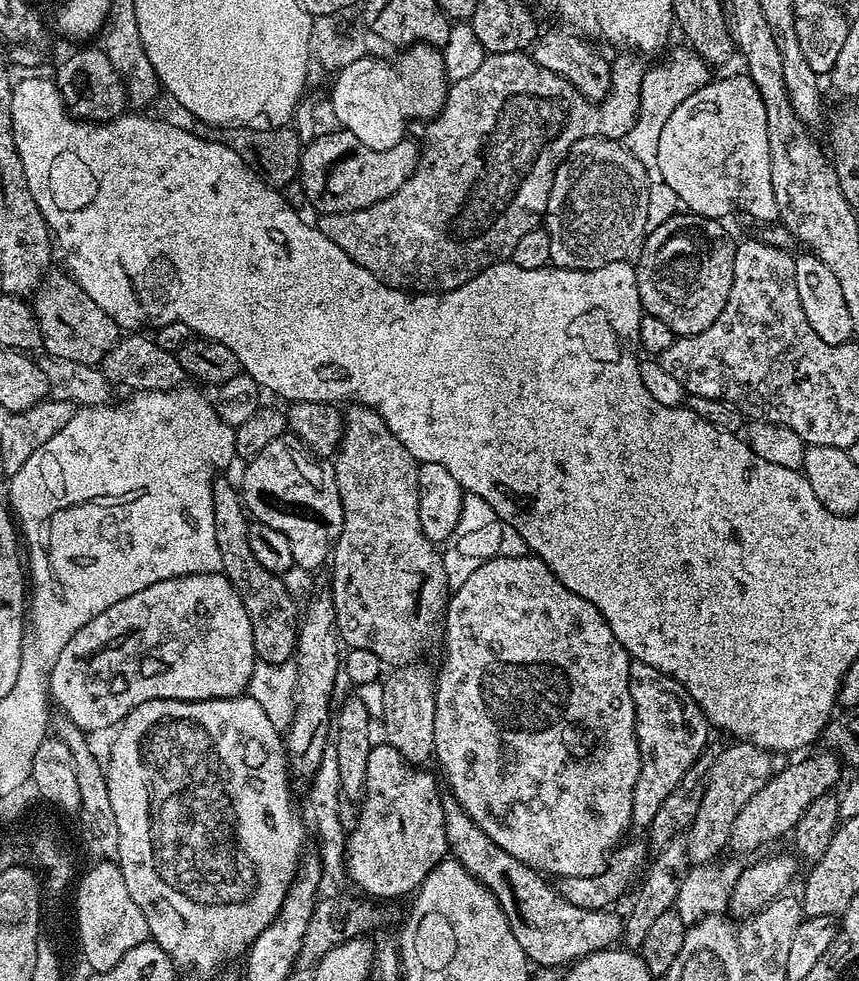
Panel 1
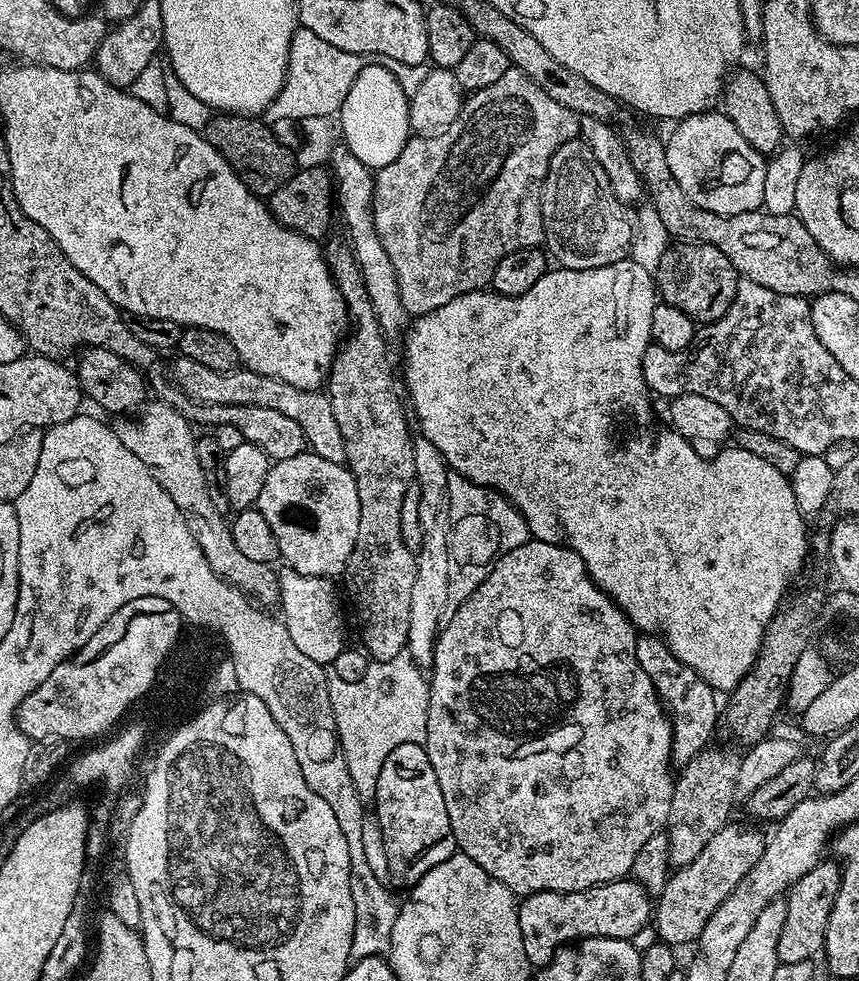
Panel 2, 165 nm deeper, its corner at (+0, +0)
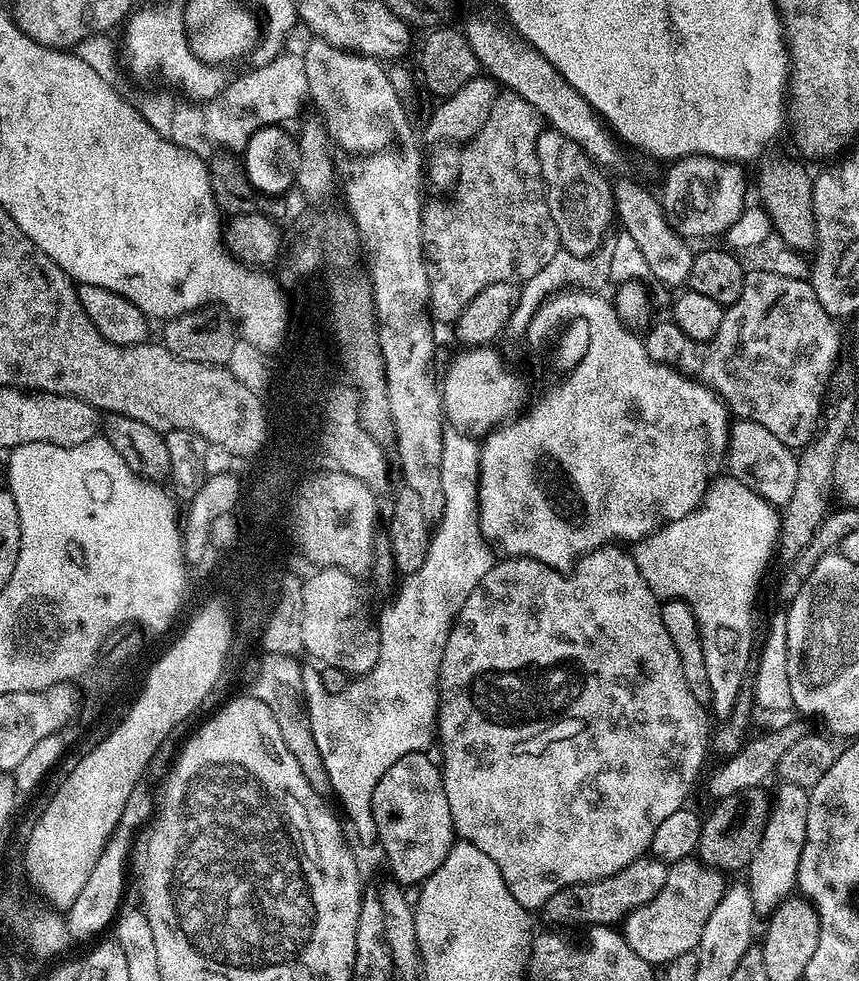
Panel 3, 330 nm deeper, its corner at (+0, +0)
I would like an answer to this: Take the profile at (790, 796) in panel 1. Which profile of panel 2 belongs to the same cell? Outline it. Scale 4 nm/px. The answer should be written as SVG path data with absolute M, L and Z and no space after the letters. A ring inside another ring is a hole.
M729 822L710 842L706 842L702 854L686 866L675 869L669 875L666 886L660 892L654 904L654 928L660 931L659 939L673 946L691 945L699 941L710 916L726 902L728 895L754 870L754 862L762 858L766 843L765 833L756 828L740 828L736 822ZM692 940L692 941L691 941Z

